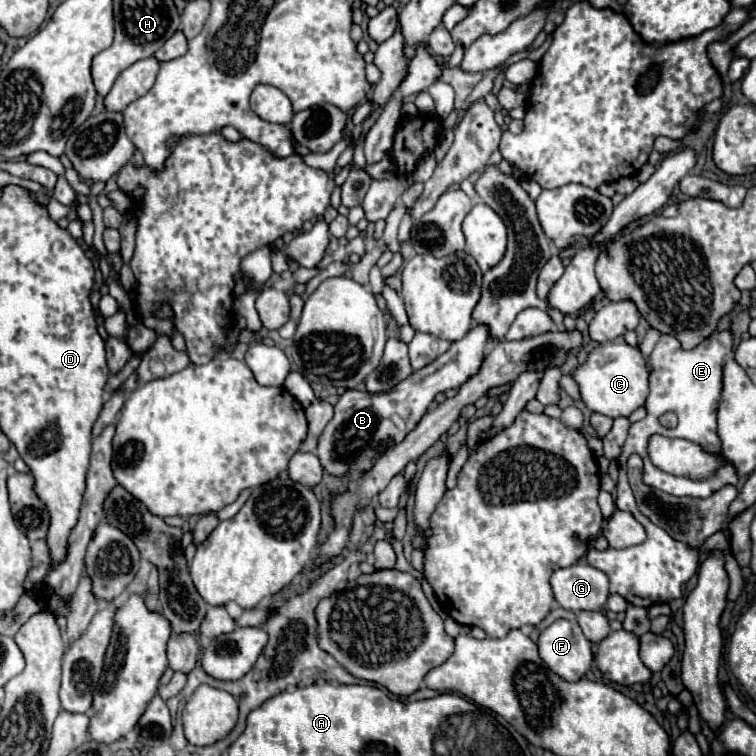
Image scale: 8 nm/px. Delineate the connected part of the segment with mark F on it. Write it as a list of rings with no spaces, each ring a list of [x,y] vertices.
[[[558,619],[554,621],[550,627],[546,627],[540,633],[538,639],[538,649],[540,649],[540,657],[544,659],[544,663],[562,679],[566,681],[578,681],[586,675],[586,671],[592,665],[592,643],[584,637],[584,633],[580,631],[580,627],[576,623],[570,623],[566,619]]]

